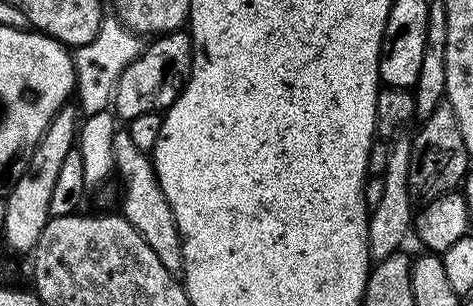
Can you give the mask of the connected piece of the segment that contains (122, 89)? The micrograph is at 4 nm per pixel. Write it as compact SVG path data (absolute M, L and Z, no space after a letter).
M189 31L167 32L151 40L154 41L151 44L149 41L142 53L126 67L124 74L120 74L114 87L112 108L119 121L128 122L149 112L165 113L176 102L190 76L194 47Z

